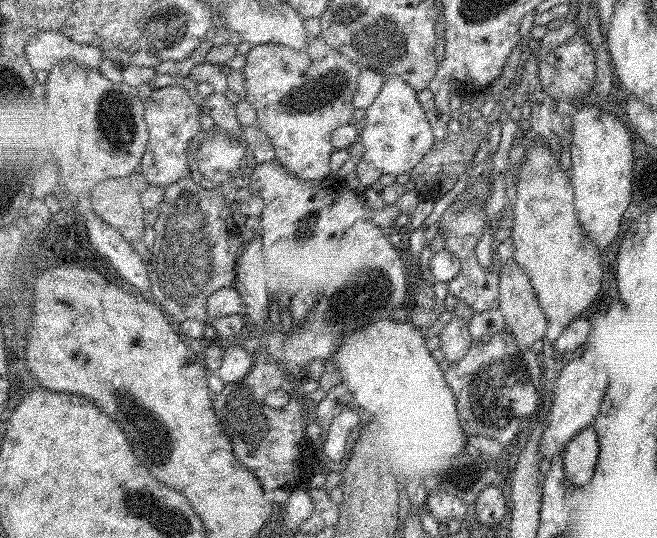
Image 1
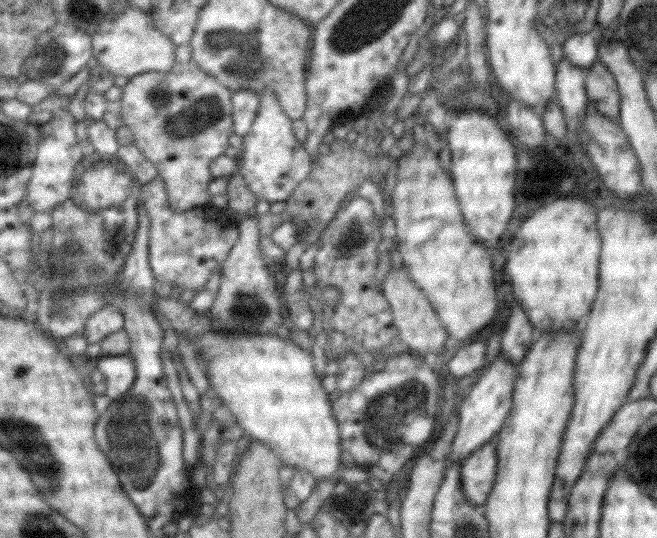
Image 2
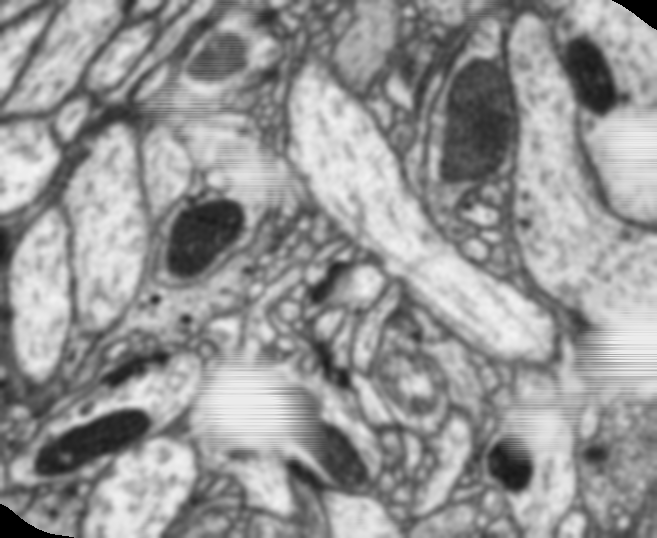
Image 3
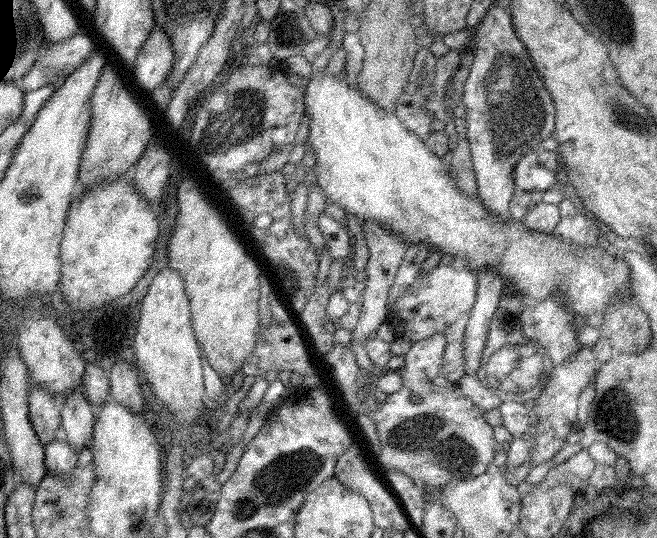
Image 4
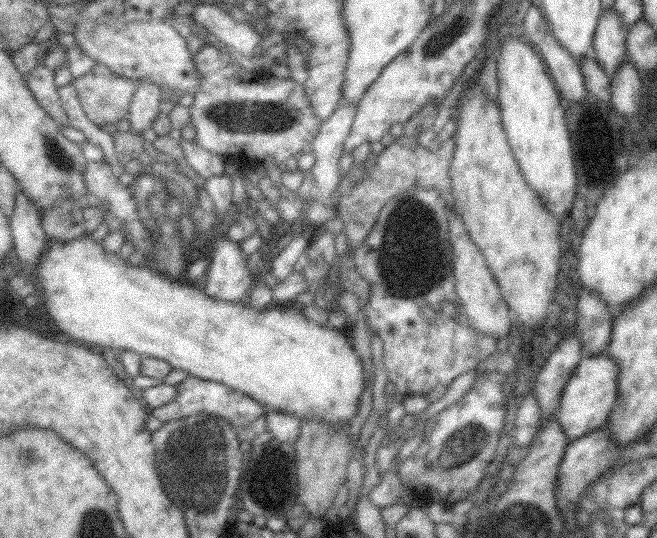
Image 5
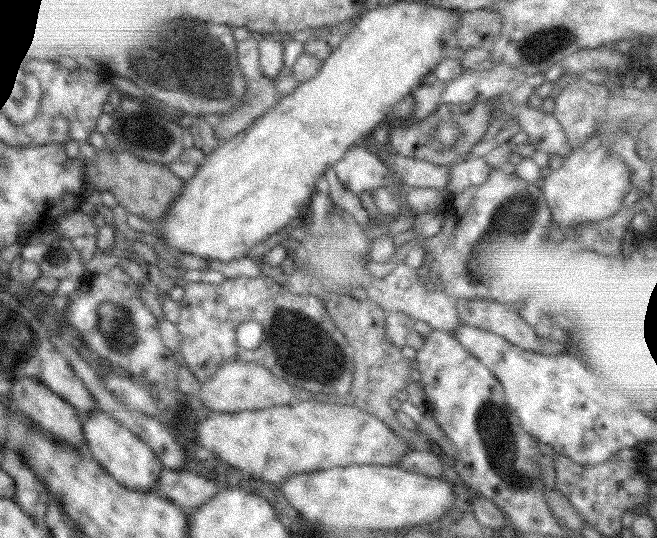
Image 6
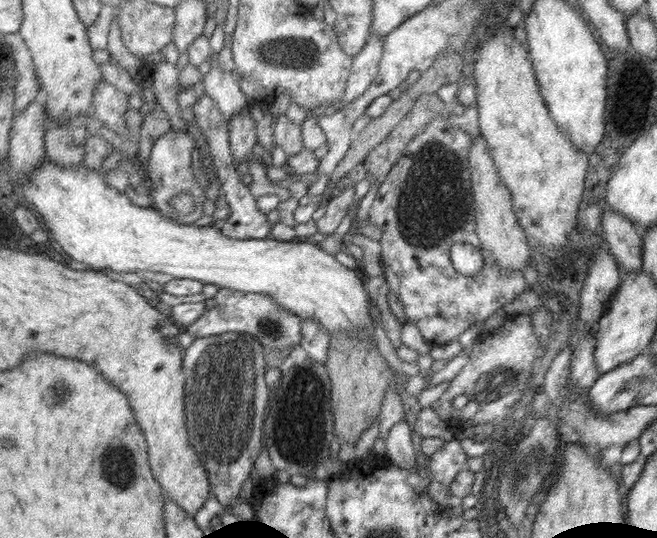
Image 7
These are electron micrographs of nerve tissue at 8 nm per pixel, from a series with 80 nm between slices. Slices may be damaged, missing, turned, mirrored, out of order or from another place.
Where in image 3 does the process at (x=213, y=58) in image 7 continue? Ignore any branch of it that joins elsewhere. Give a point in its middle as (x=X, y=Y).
(x=373, y=406)

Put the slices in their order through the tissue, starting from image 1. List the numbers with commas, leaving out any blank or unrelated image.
1, 2, 4, 3, 6, 5, 7

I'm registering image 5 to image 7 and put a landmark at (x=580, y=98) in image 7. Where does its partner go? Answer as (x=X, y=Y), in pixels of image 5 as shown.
(x=543, y=138)

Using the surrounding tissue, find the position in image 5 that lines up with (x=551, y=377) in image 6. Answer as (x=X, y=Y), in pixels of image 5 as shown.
(x=367, y=18)

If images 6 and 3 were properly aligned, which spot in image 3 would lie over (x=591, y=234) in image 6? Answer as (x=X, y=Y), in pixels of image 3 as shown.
(x=319, y=525)

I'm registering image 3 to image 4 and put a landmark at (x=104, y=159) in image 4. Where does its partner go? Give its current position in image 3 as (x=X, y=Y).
(x=45, y=81)

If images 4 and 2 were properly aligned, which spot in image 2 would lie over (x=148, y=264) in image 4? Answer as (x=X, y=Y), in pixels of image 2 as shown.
(x=512, y=233)

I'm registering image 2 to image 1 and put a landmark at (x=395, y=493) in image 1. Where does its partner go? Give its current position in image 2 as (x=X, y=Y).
(x=281, y=524)

